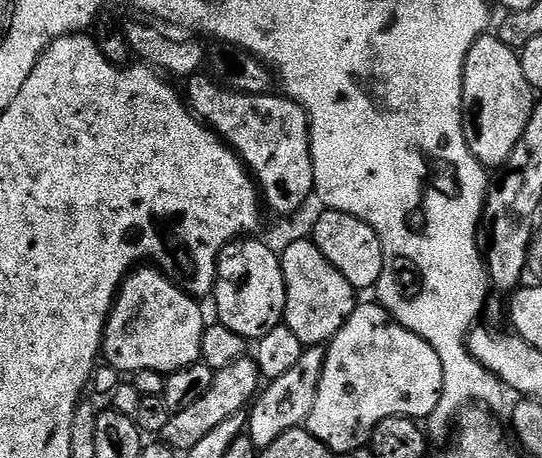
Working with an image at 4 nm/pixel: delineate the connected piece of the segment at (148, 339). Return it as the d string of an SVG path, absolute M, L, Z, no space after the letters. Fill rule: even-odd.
M141 265L130 271L105 325L103 355L108 366L118 373L172 373L200 364L207 320L204 309L197 303L200 302L194 296L152 265Z

